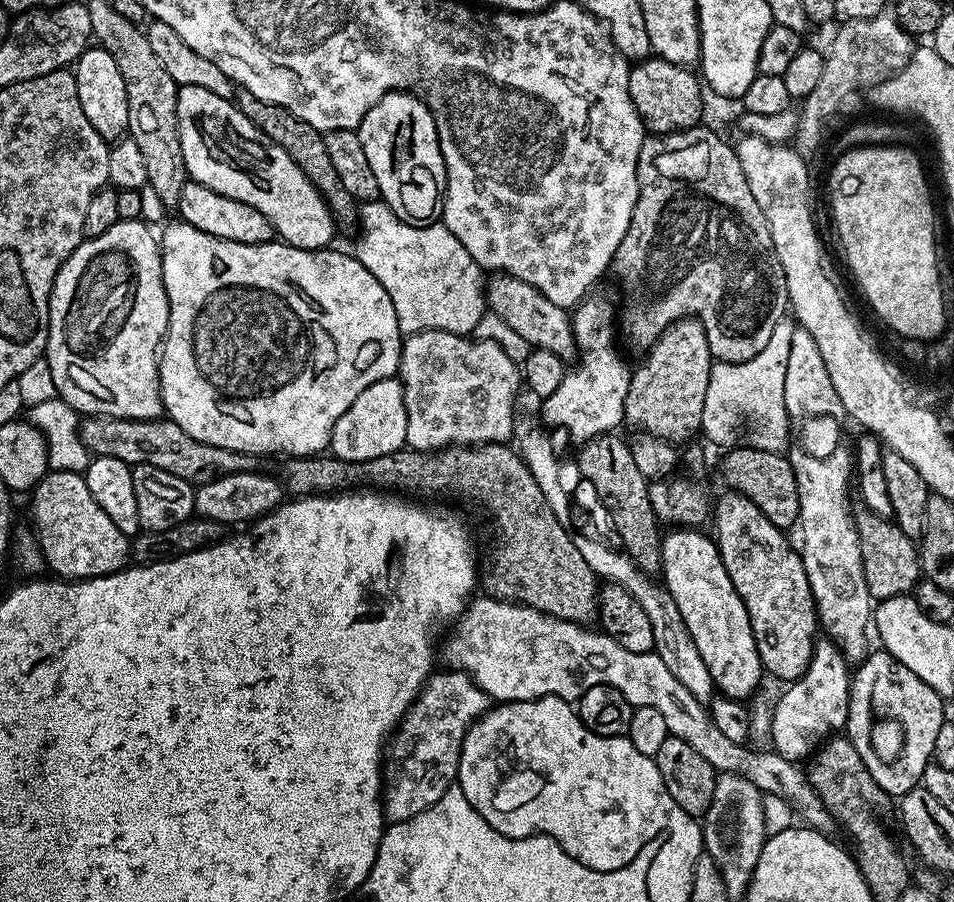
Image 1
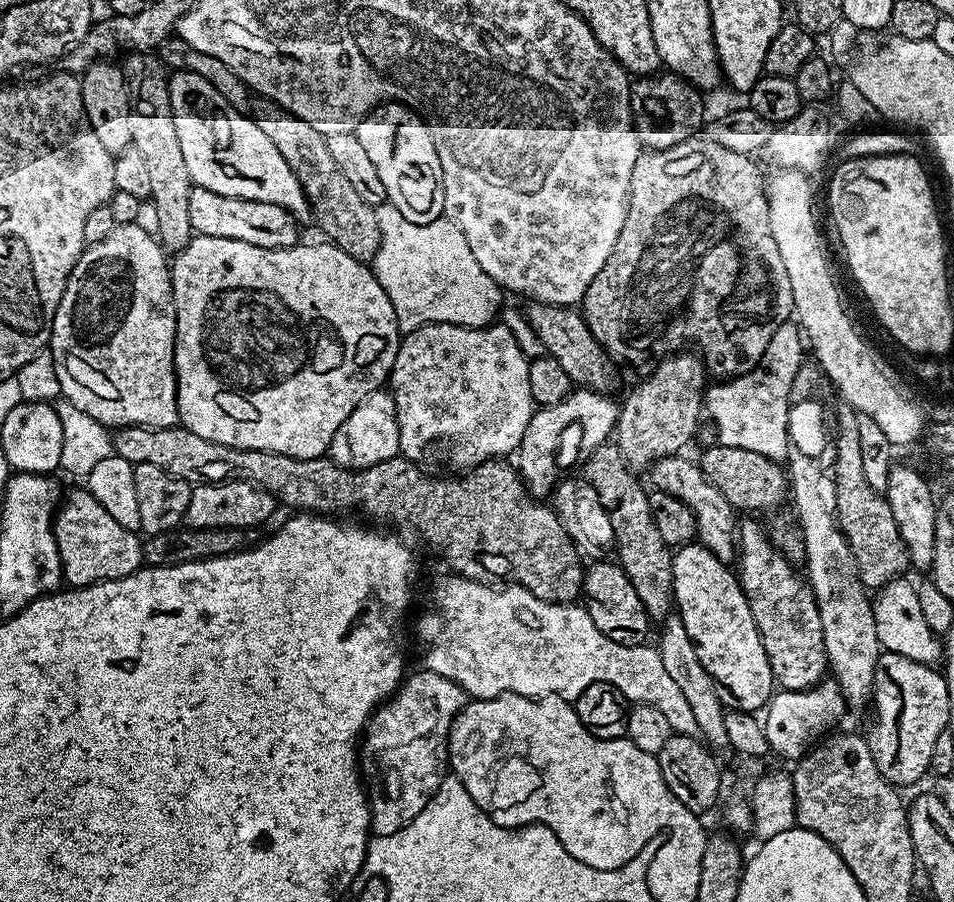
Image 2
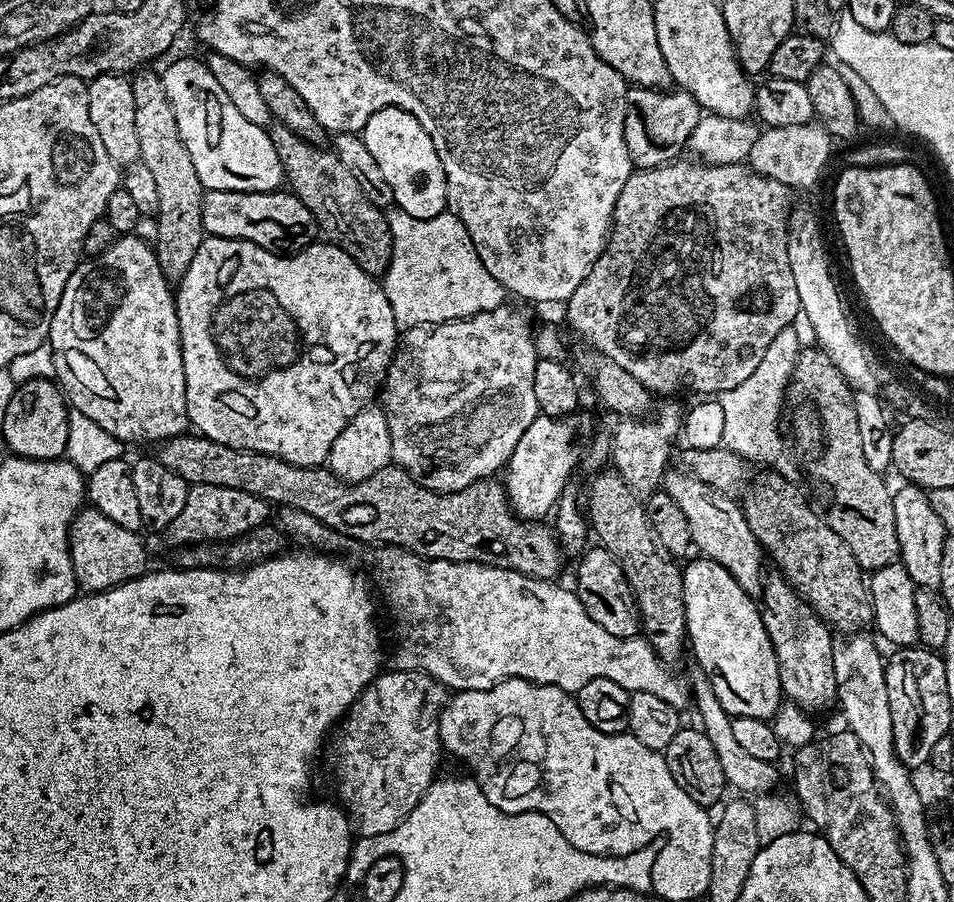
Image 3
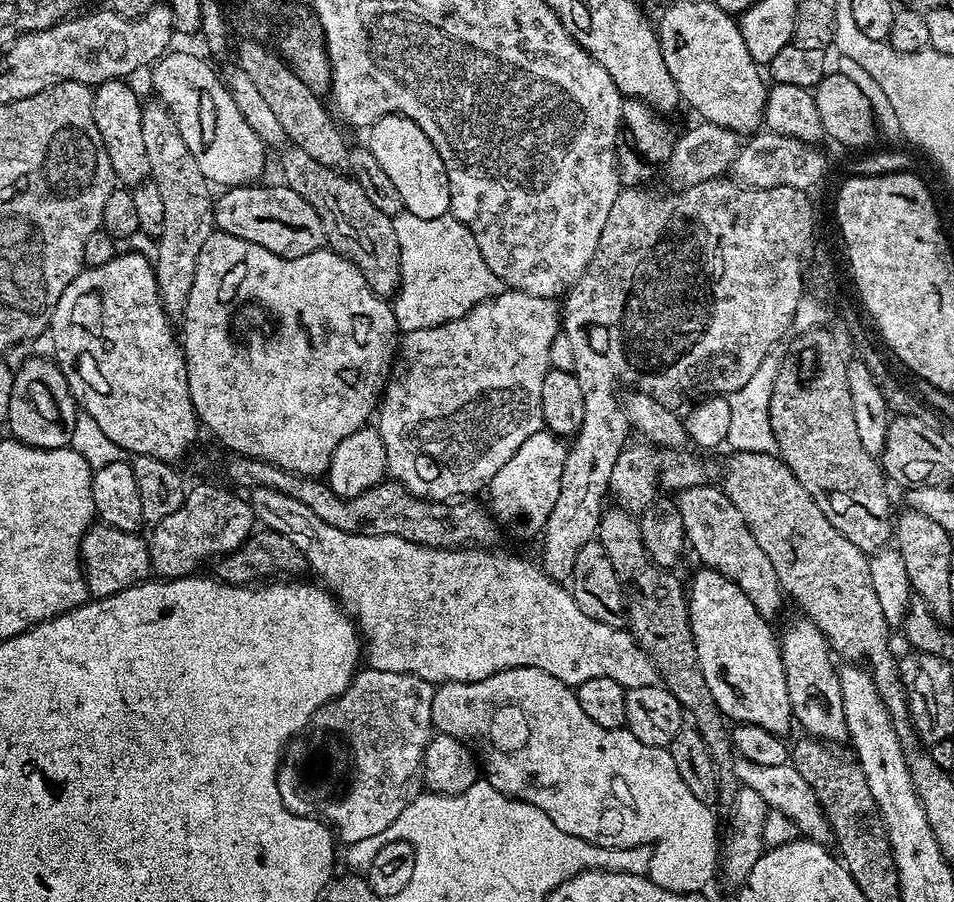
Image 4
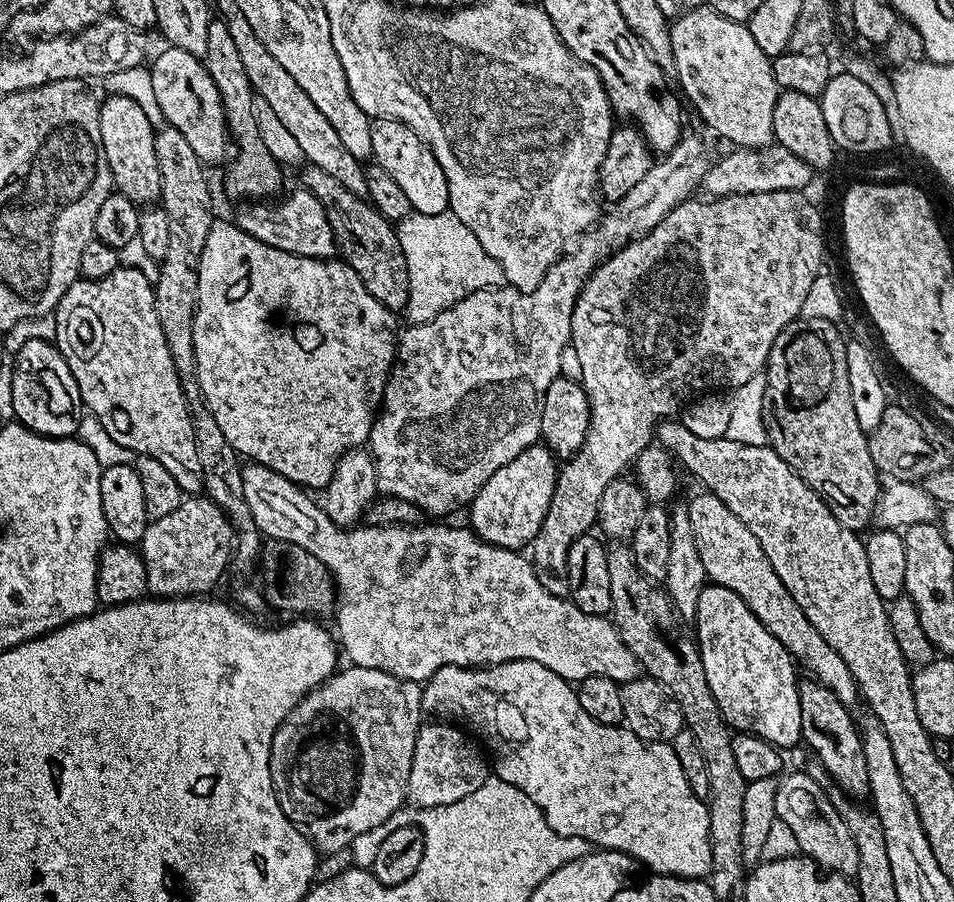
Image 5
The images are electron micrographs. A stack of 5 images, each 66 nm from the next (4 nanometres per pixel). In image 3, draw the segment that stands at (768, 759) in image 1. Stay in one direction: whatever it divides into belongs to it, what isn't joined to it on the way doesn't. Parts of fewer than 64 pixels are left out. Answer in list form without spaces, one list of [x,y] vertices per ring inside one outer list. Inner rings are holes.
[[[384,546],[379,549],[380,552],[380,576],[384,580],[388,580],[388,585],[384,588],[384,596],[388,599],[388,608],[396,615],[396,649],[392,652],[392,664],[391,667],[397,672],[425,672],[427,676],[432,676],[437,682],[443,684],[445,689],[455,690],[456,692],[465,692],[466,690],[490,690],[498,682],[503,680],[529,680],[532,684],[557,684],[563,692],[571,692],[575,694],[579,688],[586,686],[586,682],[590,682],[590,678],[610,678],[610,682],[618,682],[618,686],[625,688],[628,693],[633,692],[645,692],[646,694],[655,694],[658,698],[662,698],[662,702],[666,702],[670,707],[680,710],[683,709],[685,700],[686,704],[686,688],[679,684],[674,677],[668,673],[669,665],[665,661],[661,660],[657,656],[655,650],[648,645],[647,640],[640,636],[631,636],[628,640],[618,638],[614,634],[608,633],[606,630],[602,630],[602,626],[598,626],[598,622],[594,622],[590,618],[590,614],[586,614],[586,610],[582,606],[582,602],[576,597],[575,591],[571,587],[559,588],[559,583],[549,582],[547,580],[535,580],[532,576],[524,576],[521,572],[515,572],[514,570],[506,570],[505,568],[495,568],[489,564],[479,564],[478,562],[450,562],[449,560],[426,560],[423,556],[414,554],[413,552],[406,551],[405,548],[393,548]]]

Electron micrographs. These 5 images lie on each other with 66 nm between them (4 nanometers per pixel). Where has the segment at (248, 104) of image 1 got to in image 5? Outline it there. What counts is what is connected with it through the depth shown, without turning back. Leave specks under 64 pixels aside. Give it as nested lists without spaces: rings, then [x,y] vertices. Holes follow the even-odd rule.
[[[311,166],[305,167],[300,174],[299,183],[308,191],[313,192],[328,211],[339,255],[343,257],[348,267],[354,270],[354,274],[358,274],[362,286],[366,286],[366,290],[370,290],[370,294],[374,294],[374,298],[378,298],[378,302],[382,302],[382,306],[386,306],[388,311],[393,314],[403,313],[407,309],[410,298],[410,274],[406,270],[406,254],[402,254],[400,234],[394,227],[393,221],[387,220],[365,197],[350,194],[350,190],[346,190],[346,186],[342,186],[342,182],[330,178],[330,174]]]

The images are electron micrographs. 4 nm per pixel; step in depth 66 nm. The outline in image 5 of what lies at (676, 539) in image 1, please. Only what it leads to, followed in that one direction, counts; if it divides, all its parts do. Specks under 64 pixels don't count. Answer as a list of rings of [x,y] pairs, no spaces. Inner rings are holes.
[[[705,583],[702,594],[698,596],[698,610],[694,621],[694,639],[700,650],[702,666],[706,670],[706,682],[710,682],[710,690],[714,690],[714,698],[724,715],[724,721],[737,733],[748,732],[751,736],[762,738],[776,745],[781,750],[788,750],[791,744],[799,745],[802,734],[802,709],[798,707],[798,673],[792,656],[758,622],[756,615],[734,594],[734,590],[726,590],[726,586]]]

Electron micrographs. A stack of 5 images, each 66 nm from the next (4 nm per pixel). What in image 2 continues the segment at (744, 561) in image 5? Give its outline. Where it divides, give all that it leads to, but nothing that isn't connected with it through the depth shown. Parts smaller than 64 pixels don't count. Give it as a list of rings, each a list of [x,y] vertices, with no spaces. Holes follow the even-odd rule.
[[[684,454],[664,456],[653,462],[650,469],[652,475],[651,487],[658,492],[665,492],[678,498],[690,510],[696,519],[696,534],[699,543],[710,550],[724,564],[731,565],[738,556],[738,512],[730,502],[706,478],[695,459],[687,460]]]

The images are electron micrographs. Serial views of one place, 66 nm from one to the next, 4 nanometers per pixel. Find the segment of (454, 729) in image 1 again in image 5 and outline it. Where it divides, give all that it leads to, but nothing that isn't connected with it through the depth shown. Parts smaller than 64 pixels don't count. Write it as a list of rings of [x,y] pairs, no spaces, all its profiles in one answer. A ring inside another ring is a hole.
[[[348,666],[345,672],[337,671],[327,683],[328,692],[320,692],[320,704],[332,704],[332,708],[344,704],[344,708],[348,708],[348,712],[340,712],[340,716],[348,716],[348,720],[356,724],[356,736],[360,736],[360,748],[364,748],[364,780],[360,780],[360,796],[356,796],[356,804],[352,804],[348,812],[312,824],[308,839],[320,854],[350,848],[358,834],[381,825],[395,811],[405,807],[414,746],[422,723],[424,693],[417,681],[399,680],[382,670],[355,666]]]

